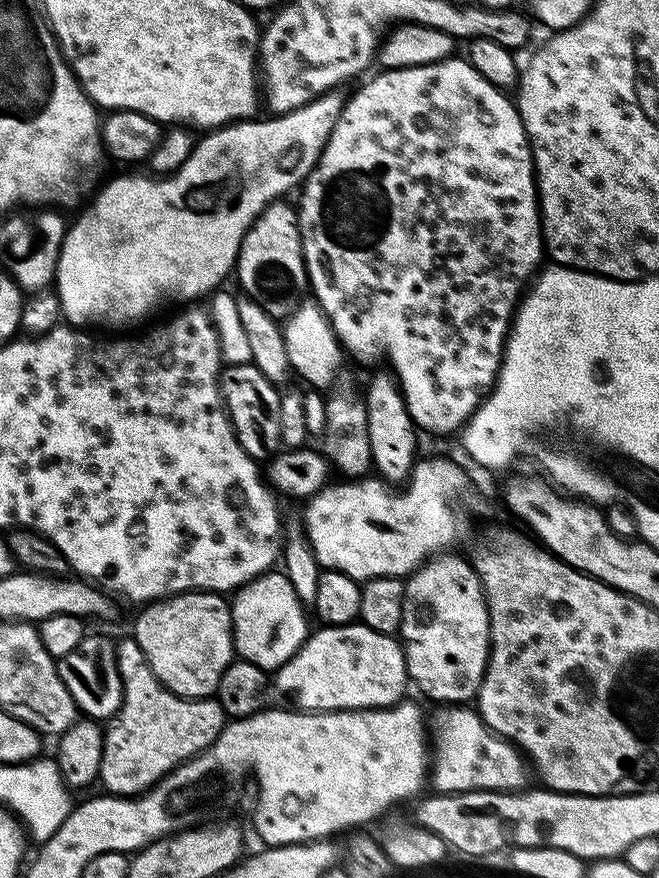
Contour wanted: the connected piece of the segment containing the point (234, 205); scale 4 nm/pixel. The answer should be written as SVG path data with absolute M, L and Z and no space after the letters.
M325 94L298 110L269 115L267 117L269 120L249 118L209 131L207 134L201 135L204 136L201 140L199 137L195 141L190 158L186 158L186 162L177 172L165 175L163 178L157 178L152 174L147 174L148 176L116 176L101 192L99 189L91 197L87 207L83 209L85 212L73 224L71 221L70 227L64 234L64 245L60 248L60 261L56 267L54 292L59 297L63 319L69 325L87 326L92 330L100 330L100 327L128 328L131 324L146 319L151 312L158 311L163 304L172 304L175 300L199 301L196 300L199 296L204 296L211 288L218 287L227 276L229 279L230 273L235 269L236 255L240 252L240 244L244 241L244 235L248 232L249 226L259 218L262 210L267 208L269 204L287 197L284 195L291 188L299 189L314 170L314 166L332 133L332 124L329 122L334 122L340 116L342 104L339 99L336 101L334 97L335 95Z

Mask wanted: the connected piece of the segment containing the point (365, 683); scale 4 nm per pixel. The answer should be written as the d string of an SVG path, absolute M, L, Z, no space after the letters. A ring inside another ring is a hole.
M363 622L317 629L271 677L271 695L273 692L281 705L301 712L347 712L391 708L405 699L410 677L404 649L395 635L375 632Z

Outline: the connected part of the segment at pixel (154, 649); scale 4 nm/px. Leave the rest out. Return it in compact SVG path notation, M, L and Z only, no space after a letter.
M179 592L177 596L165 596L139 609L134 638L142 645L144 659L153 676L175 696L186 700L202 700L211 697L220 685L220 679L234 659L232 639L232 609L223 595L214 592Z

